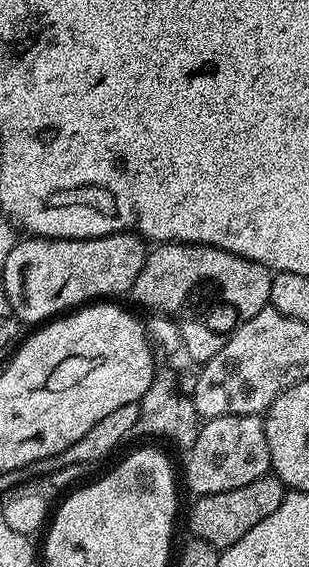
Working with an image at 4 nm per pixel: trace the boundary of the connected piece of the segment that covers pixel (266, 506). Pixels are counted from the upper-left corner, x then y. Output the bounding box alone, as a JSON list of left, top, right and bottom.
[188,475,286,551]

